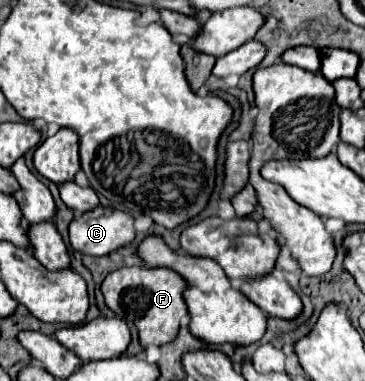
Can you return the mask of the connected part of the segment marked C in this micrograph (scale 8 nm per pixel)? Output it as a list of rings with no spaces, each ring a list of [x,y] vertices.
[[[97,206],[69,224],[73,250],[89,256],[107,256],[135,240],[133,218],[121,210]]]

